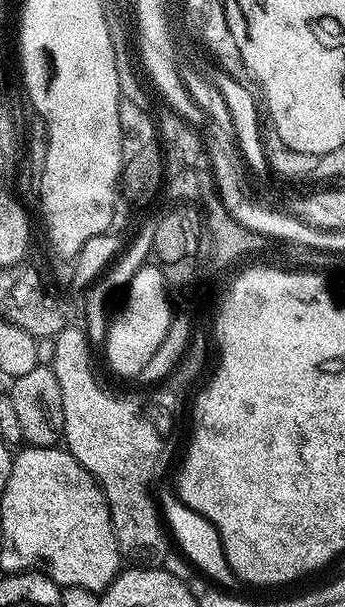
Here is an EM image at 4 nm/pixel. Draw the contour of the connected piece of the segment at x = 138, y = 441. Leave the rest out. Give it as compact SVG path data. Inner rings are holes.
M67 325L64 327L63 331L59 335L54 337L55 348L53 349L53 361L49 364L50 368L55 371L57 382L60 385L61 398L64 405L64 425L62 431L62 438L65 440L66 450L71 452L72 457L74 457L82 467L89 472L96 483L99 484L99 488L103 491L103 496L107 498L107 504L111 510L111 524L115 530L115 536L117 537L117 545L119 546L120 554L124 560L132 559L130 562L135 565L142 565L145 567L159 567L165 561L169 552L169 535L165 530L164 524L161 522L161 511L157 506L157 495L151 492L151 482L155 479L155 466L159 463L159 458L162 458L164 454L163 450L160 448L158 442L158 436L160 431L151 431L151 427L147 427L147 423L143 423L143 419L139 419L139 415L135 415L135 411L131 411L131 407L125 405L125 398L115 395L110 395L101 384L95 380L95 371L91 368L91 352L93 352L93 347L91 343L88 342L87 332L82 326L72 327L72 325Z

